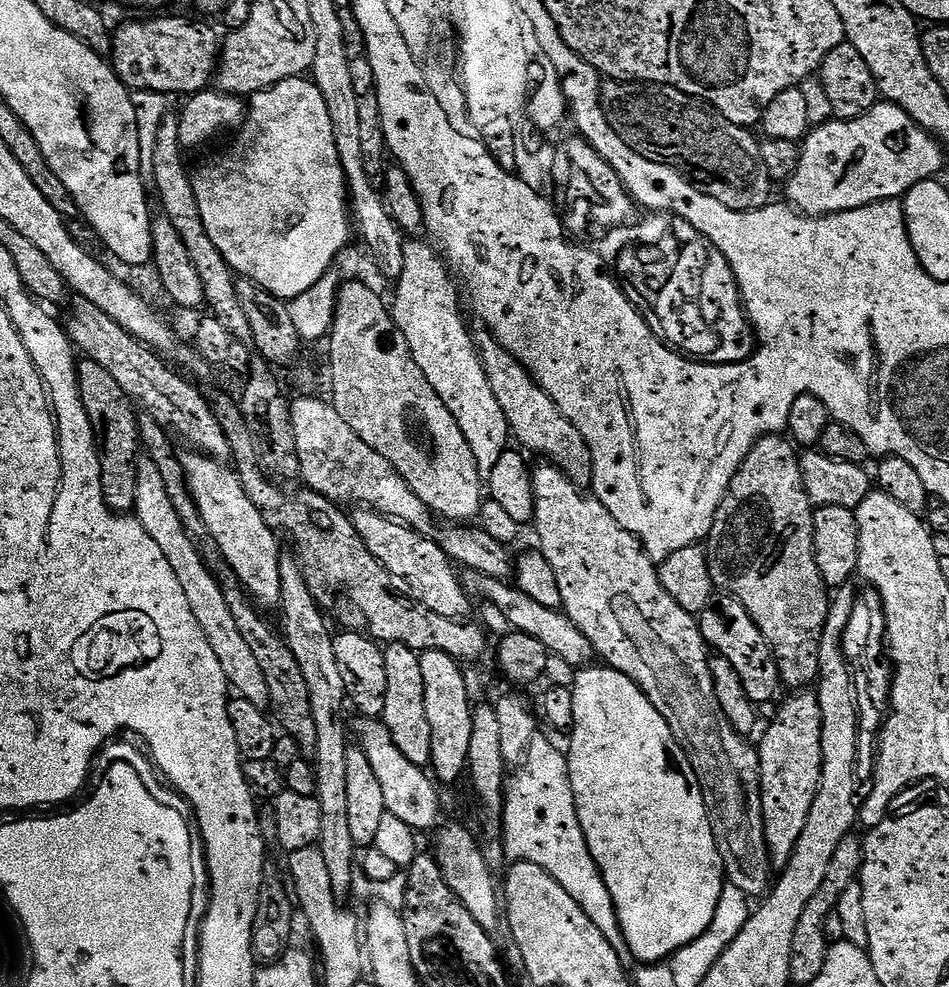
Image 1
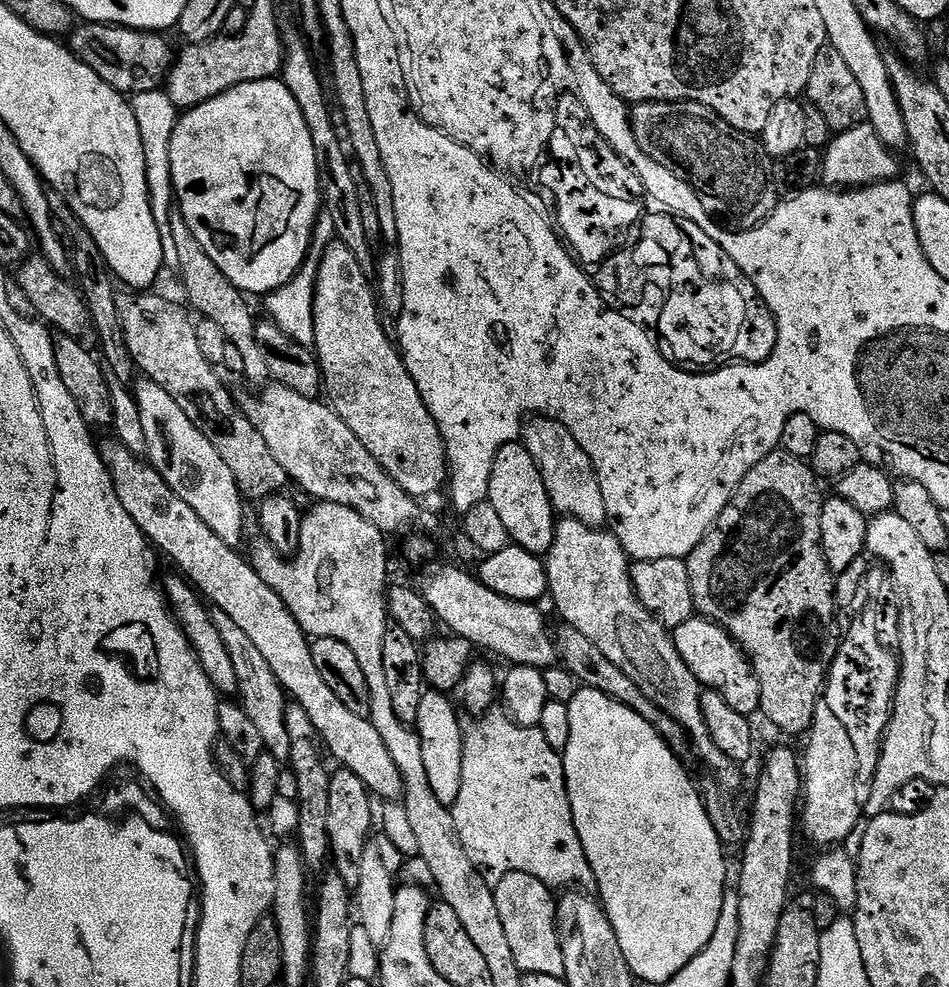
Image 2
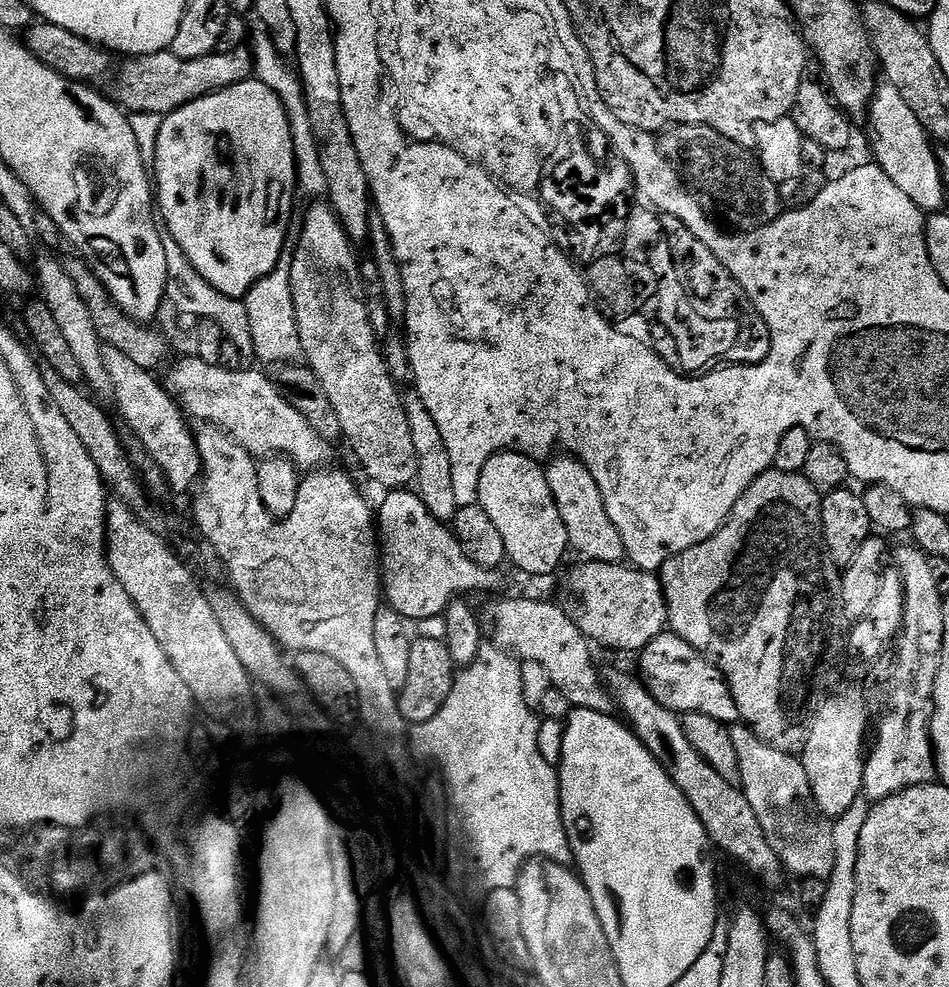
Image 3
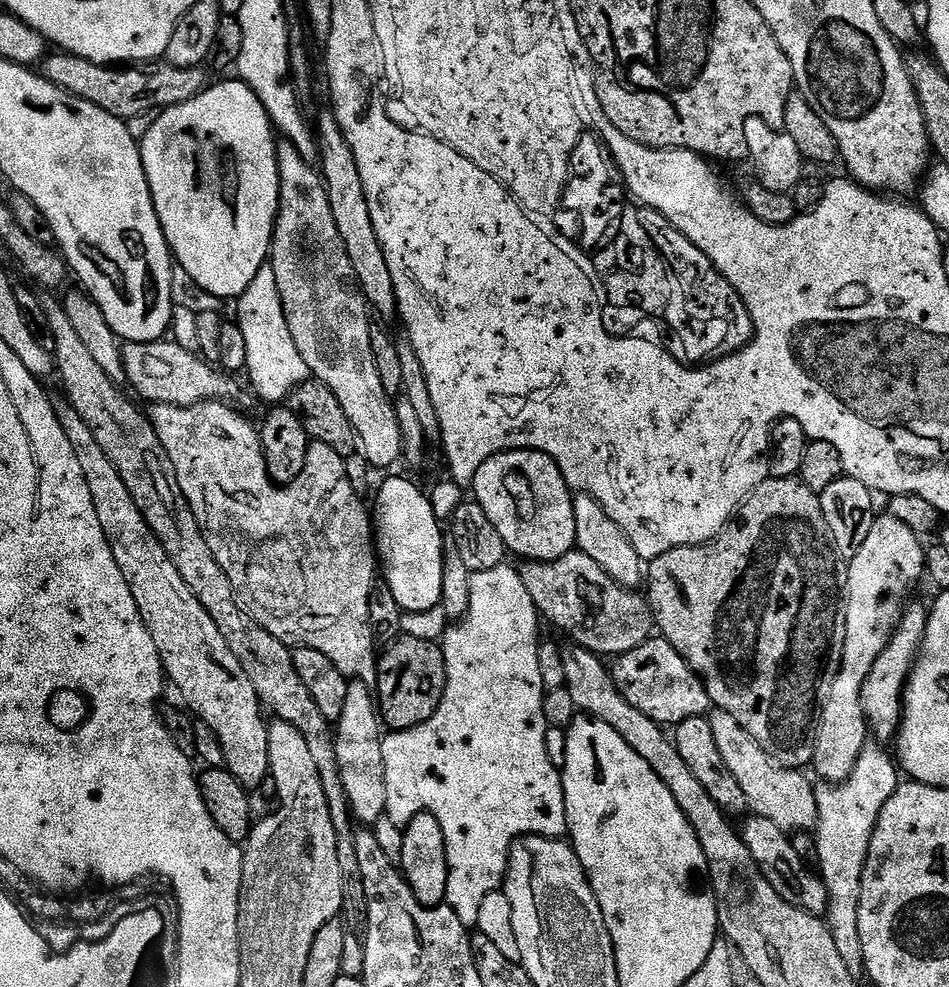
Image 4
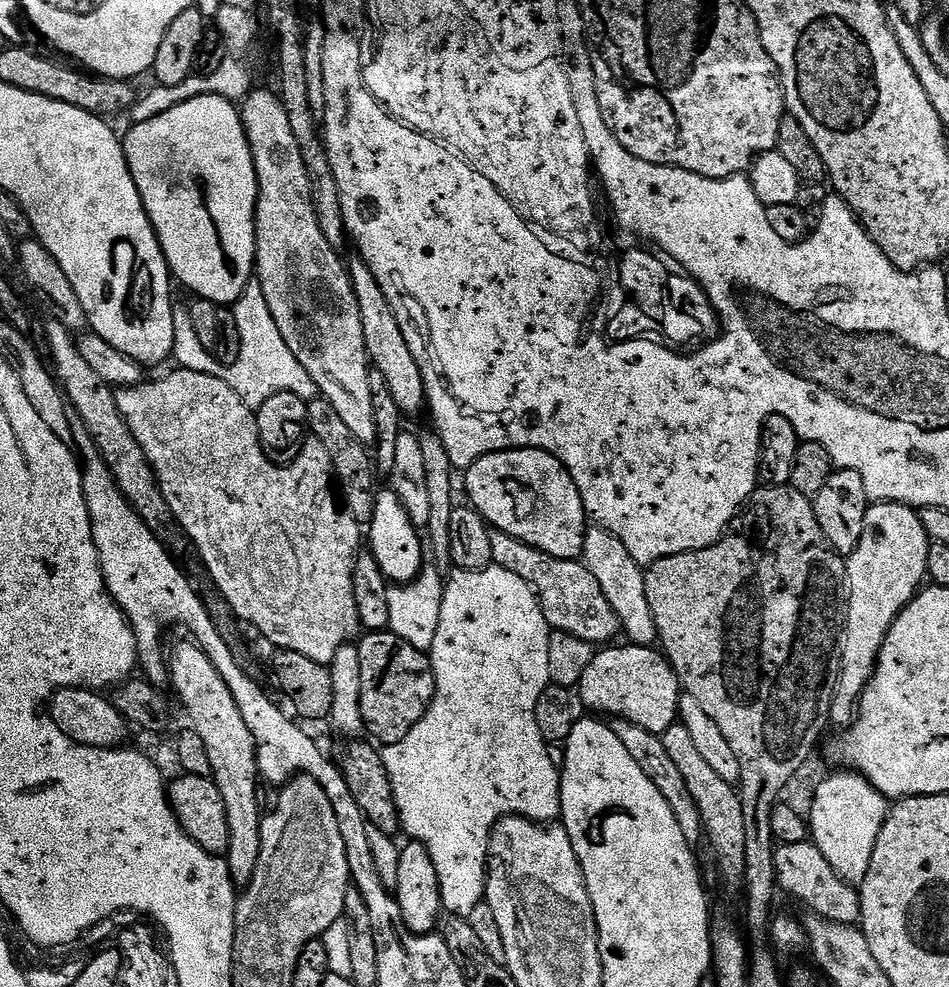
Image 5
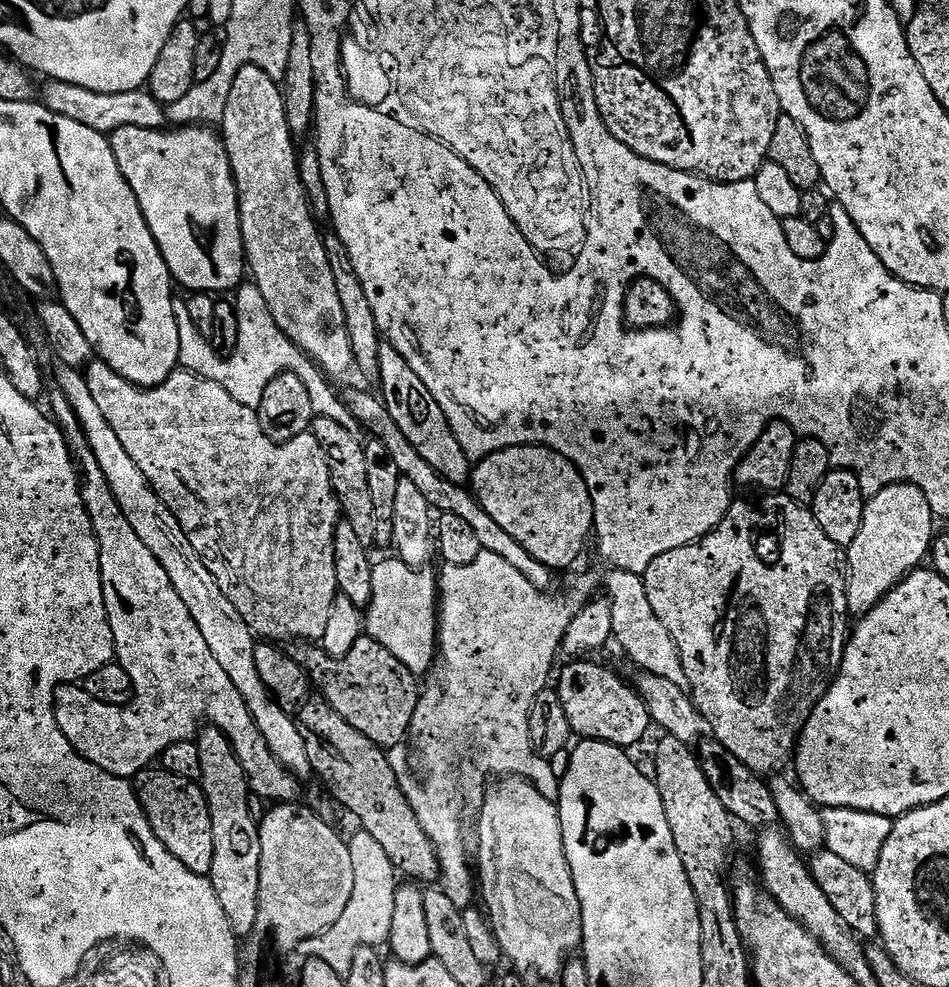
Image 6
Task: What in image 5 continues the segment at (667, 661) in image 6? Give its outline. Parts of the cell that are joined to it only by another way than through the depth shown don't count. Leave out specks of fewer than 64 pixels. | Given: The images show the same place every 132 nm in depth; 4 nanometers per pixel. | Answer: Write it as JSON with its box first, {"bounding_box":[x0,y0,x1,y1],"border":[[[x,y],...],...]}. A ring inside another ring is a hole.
{"bounding_box":[583,526,657,646],"border":[[[599,526],[589,527],[584,536],[583,564],[588,567],[590,574],[598,578],[598,586],[602,586],[602,594],[606,594],[606,602],[614,606],[614,614],[620,619],[621,633],[629,644],[652,646],[657,643],[656,623],[650,610],[650,602],[646,602],[645,569],[634,558],[630,558],[630,550],[618,542],[610,530]]]}

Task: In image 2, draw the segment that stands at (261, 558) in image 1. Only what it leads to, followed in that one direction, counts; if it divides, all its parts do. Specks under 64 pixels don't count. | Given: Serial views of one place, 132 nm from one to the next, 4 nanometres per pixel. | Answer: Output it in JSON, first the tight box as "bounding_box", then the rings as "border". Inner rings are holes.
{"bounding_box":[134,378,246,546],"border":[[[140,378],[135,381],[134,395],[138,414],[141,415],[143,431],[146,434],[146,450],[148,451],[146,460],[153,468],[162,474],[162,478],[222,538],[222,542],[236,546],[243,538],[244,532],[244,507],[246,501],[241,496],[238,486],[234,482],[234,474],[230,474],[230,466],[218,458],[218,450],[214,450],[214,445],[210,443],[210,438],[202,434],[186,418],[185,412],[158,386],[158,382],[147,378]]]}

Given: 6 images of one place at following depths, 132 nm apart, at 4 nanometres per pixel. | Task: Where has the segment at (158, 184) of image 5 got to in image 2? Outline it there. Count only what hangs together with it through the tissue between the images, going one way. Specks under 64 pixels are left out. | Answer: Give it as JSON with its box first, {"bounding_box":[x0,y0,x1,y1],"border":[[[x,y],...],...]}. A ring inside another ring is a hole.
{"bounding_box":[169,78,322,298],"border":[[[280,78],[246,82],[242,86],[234,86],[218,95],[217,98],[208,99],[197,107],[187,109],[174,126],[173,137],[170,138],[169,144],[169,162],[172,188],[175,192],[175,207],[182,214],[182,218],[186,218],[186,226],[190,226],[190,231],[194,234],[194,238],[198,238],[202,250],[210,254],[214,266],[218,266],[218,270],[222,270],[222,274],[226,274],[226,278],[234,282],[238,291],[252,298],[255,296],[264,298],[269,292],[286,286],[286,282],[294,278],[294,274],[304,265],[304,260],[307,258],[312,230],[322,209],[320,170],[306,118],[303,117],[302,109],[294,100],[293,94],[290,94],[290,90]]]}

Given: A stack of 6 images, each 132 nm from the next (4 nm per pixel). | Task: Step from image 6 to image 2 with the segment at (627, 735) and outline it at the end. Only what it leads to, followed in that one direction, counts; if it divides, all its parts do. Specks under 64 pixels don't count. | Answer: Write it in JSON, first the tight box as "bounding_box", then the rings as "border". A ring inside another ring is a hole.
{"bounding_box":[671,614,760,718],"border":[[[696,614],[682,622],[682,626],[671,629],[671,634],[678,654],[682,654],[682,662],[690,666],[694,678],[698,678],[705,689],[722,694],[738,714],[752,718],[760,712],[760,687],[752,662],[726,629]]]}

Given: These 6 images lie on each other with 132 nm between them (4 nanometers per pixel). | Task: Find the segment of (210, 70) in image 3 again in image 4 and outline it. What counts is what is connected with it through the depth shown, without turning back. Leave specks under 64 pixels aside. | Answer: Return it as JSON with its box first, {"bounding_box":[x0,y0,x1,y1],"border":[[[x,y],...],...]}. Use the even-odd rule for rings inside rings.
{"bounding_box":[42,50,205,122],"border":[[[63,50],[53,51],[42,61],[42,74],[54,86],[94,102],[106,114],[114,114],[125,122],[146,111],[167,109],[193,99],[205,87],[202,73],[200,68],[179,68],[167,62],[144,62],[139,66],[95,64]]]}

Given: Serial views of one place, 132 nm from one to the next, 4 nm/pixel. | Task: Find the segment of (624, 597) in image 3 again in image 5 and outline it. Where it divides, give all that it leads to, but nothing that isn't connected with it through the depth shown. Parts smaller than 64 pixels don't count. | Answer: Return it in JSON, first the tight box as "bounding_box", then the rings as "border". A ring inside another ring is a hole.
{"bounding_box":[490,530,621,646],"border":[[[495,530],[490,531],[490,554],[495,567],[510,570],[510,574],[518,574],[518,578],[525,580],[536,591],[536,596],[540,599],[542,606],[542,614],[546,614],[546,622],[553,630],[565,632],[574,638],[582,638],[594,646],[607,645],[609,642],[615,641],[612,640],[615,636],[621,635],[620,619],[618,614],[614,614],[614,606],[610,606],[610,602],[606,602],[606,594],[602,594],[602,586],[598,586],[598,578],[594,578],[594,574],[590,574],[588,567],[580,560],[554,558],[534,546],[526,546],[526,542],[514,538],[510,534]]]}

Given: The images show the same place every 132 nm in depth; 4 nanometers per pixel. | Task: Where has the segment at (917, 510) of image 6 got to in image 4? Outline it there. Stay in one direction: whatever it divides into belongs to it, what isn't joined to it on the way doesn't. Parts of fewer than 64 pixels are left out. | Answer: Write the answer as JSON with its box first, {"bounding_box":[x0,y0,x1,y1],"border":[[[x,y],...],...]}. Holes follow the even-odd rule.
{"bounding_box":[811,514,926,784],"border":[[[880,514],[870,526],[870,535],[866,538],[866,542],[862,542],[862,550],[858,550],[858,554],[854,554],[854,558],[847,561],[846,642],[844,643],[840,672],[834,678],[834,686],[830,686],[830,698],[822,710],[820,730],[816,733],[814,758],[811,763],[811,767],[816,768],[817,774],[820,775],[821,781],[840,784],[846,778],[850,778],[862,750],[869,742],[870,729],[862,708],[862,688],[866,686],[866,680],[870,678],[870,670],[874,670],[874,662],[878,662],[878,654],[882,654],[882,650],[886,650],[897,624],[900,623],[902,605],[909,599],[909,597],[907,598],[908,591],[919,582],[920,576],[922,580],[925,575],[924,554],[926,548],[925,545],[920,544],[923,544],[921,537],[916,536],[914,530],[910,530],[910,526],[898,522],[898,518]]]}

